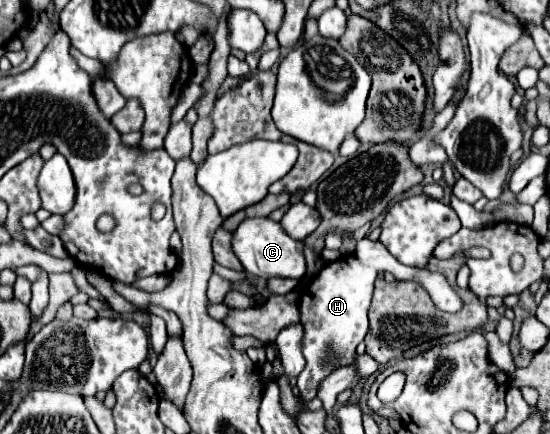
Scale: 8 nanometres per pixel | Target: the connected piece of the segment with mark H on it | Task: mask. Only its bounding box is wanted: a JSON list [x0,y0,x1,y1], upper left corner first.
[298,238,462,400]

